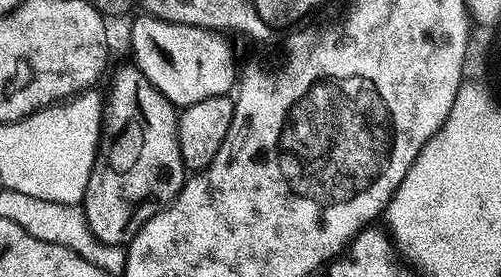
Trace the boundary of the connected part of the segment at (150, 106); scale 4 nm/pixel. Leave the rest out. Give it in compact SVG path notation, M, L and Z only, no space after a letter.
M133 63L115 71L110 94L105 94L96 157L84 198L86 222L105 245L129 246L148 219L178 198L188 173L180 155L175 106Z

